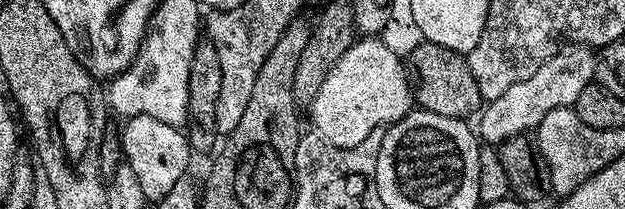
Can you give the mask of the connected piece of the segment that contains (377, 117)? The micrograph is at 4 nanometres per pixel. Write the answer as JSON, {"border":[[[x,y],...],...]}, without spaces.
{"border":[[[358,37],[353,46],[339,56],[331,72],[327,72],[319,96],[313,98],[312,129],[339,148],[355,148],[355,144],[363,144],[371,131],[392,126],[415,106],[406,63],[391,52],[380,37],[364,37]]]}

